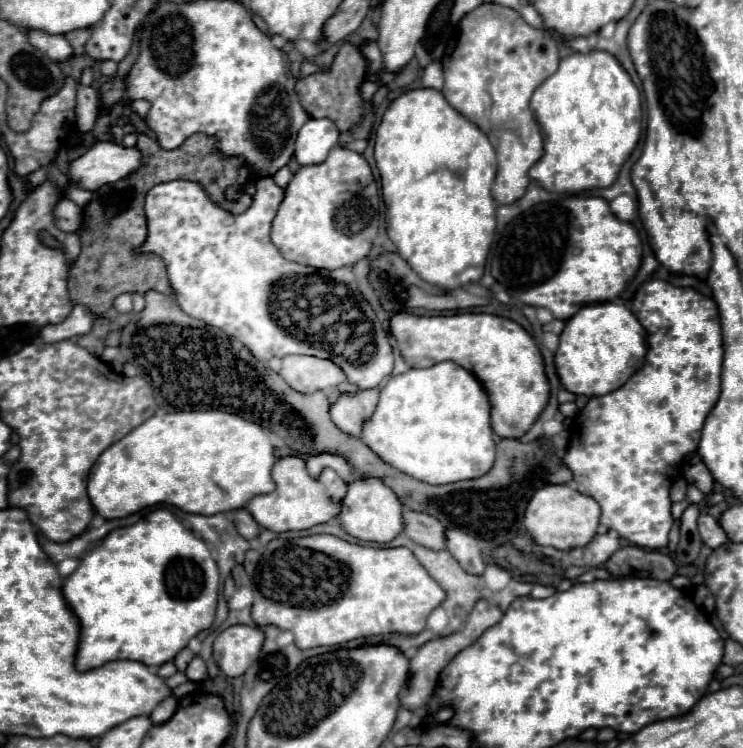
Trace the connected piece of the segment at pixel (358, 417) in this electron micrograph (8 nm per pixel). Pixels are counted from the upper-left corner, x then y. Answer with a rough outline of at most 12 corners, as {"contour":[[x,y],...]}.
{"contour":[[378,389],[340,395],[330,415],[342,433],[360,437]]}

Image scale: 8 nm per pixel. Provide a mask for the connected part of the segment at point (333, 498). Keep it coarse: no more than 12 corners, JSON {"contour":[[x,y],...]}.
{"contour":[[302,457],[276,461],[276,489],[248,511],[274,533],[338,517],[346,483]]}

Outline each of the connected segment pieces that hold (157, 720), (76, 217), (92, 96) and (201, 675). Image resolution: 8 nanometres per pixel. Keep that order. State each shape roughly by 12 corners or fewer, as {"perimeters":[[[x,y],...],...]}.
{"perimeters":[[[174,697],[162,701],[152,711],[150,721],[162,725],[176,713]],[[62,197],[54,223],[62,231],[78,231],[80,207]],[[78,85],[76,125],[88,133],[98,117],[98,95]],[[194,657],[186,677],[194,683],[206,681],[208,671],[202,657]]]}

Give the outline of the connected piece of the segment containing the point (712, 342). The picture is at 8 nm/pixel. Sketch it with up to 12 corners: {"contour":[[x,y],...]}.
{"contour":[[658,277],[644,367],[576,415],[564,463],[600,523],[662,549],[720,395],[714,299]]}

